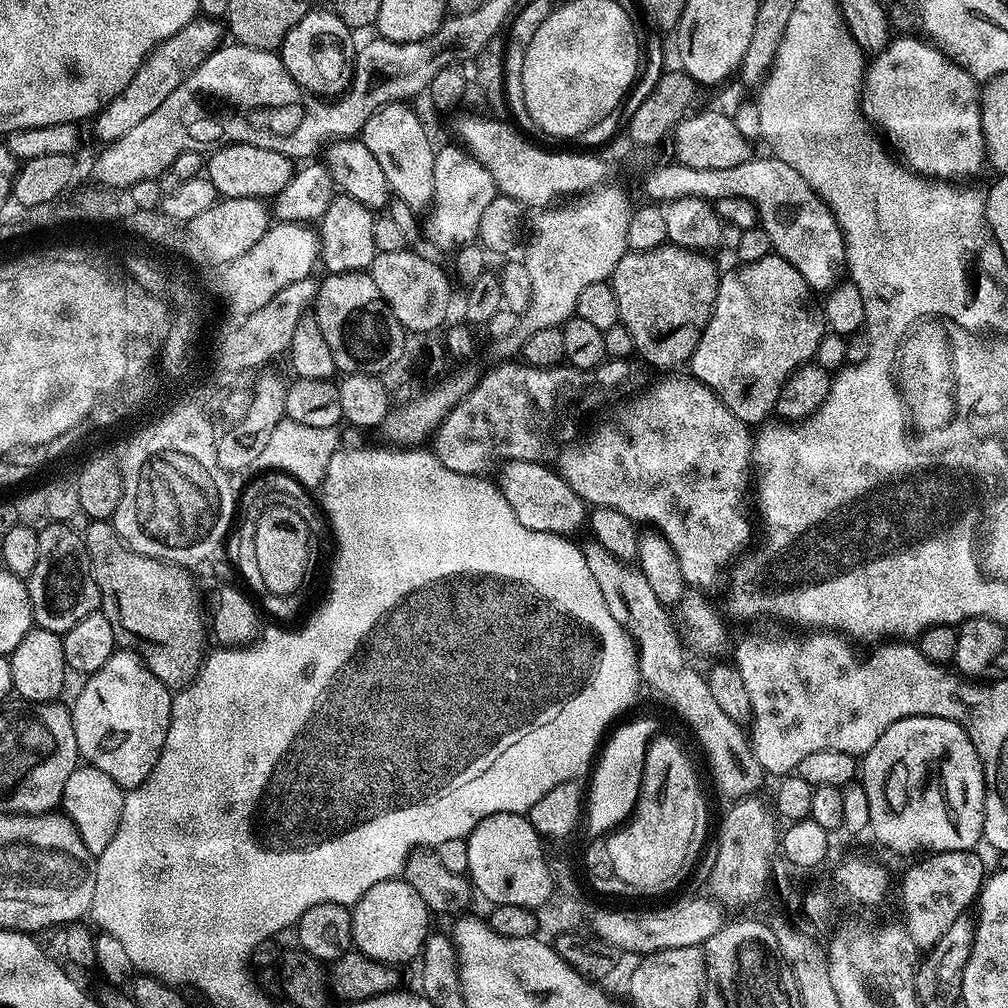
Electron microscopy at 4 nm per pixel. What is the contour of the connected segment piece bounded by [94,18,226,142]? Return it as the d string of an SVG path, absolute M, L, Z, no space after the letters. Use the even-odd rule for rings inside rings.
M197 18L182 26L182 30L178 30L170 38L166 38L163 44L158 45L146 57L142 66L138 66L134 78L130 78L130 86L126 86L119 98L111 100L107 108L95 117L96 136L100 142L122 138L122 134L138 126L142 118L154 114L154 110L158 110L158 106L162 106L162 102L166 102L166 98L170 98L170 94L174 94L174 90L178 90L178 86L182 86L182 82L186 82L186 78L190 78L190 74L194 74L194 70L198 70L198 66L202 66L206 58L210 58L210 54L221 47L225 39L223 36L226 36L226 32L219 19Z

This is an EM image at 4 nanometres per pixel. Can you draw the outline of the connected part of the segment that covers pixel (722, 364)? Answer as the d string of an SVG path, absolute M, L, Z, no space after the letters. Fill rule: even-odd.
M775 254L758 258L758 262L740 264L720 277L714 310L690 361L691 375L702 381L742 423L755 426L769 419L775 409L786 378L796 368L809 363L822 342L826 325L821 301L802 274Z

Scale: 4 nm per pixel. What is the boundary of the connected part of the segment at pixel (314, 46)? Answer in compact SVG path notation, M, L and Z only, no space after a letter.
M310 10L286 34L278 54L294 82L303 86L305 92L321 98L339 98L348 91L352 74L356 71L357 41L352 41L353 29L348 28L337 18L335 11L316 12Z

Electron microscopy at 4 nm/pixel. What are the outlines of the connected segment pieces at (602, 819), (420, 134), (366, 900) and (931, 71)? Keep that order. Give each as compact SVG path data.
M644 718L623 724L617 725L607 737L590 778L592 786L590 792L588 788L586 798L586 826L588 822L588 830L594 836L603 837L625 822L640 796L646 750L654 734Z
M407 103L388 104L380 108L364 123L362 139L366 150L374 154L391 193L415 210L424 210L431 205L434 192L434 158L437 149L424 129L422 121Z
M403 878L383 880L370 886L360 901L351 905L350 911L355 951L371 960L393 966L408 964L421 955L425 940L430 935L430 913L418 890L414 890L414 886L410 886Z
M912 34L901 35L893 39L886 51L874 57L864 73L862 107L864 115L883 133L887 143L902 157L903 163L921 176L960 178L956 176L968 176L985 167L977 81L965 68L959 68L939 48L923 38Z

